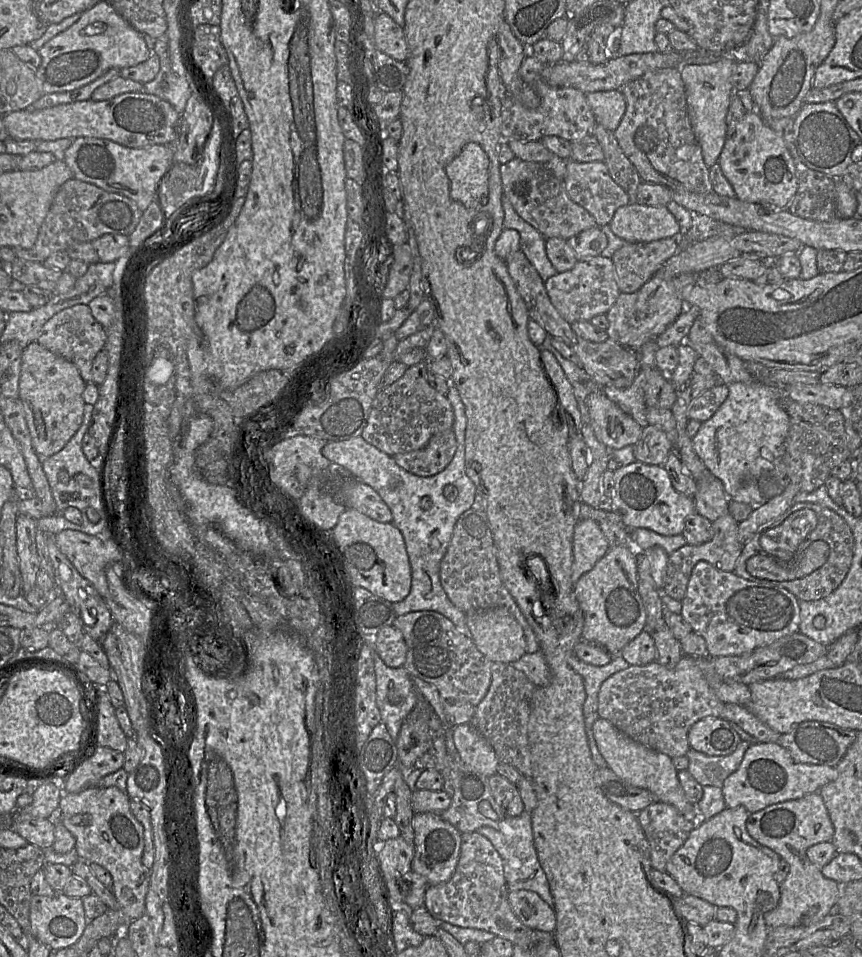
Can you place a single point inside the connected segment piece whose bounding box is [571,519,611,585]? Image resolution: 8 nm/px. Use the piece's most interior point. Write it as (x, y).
(589, 542)

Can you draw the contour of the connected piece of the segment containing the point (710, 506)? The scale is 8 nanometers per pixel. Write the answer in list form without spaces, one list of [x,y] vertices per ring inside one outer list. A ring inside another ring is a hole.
[[[710,472],[710,476],[697,482],[698,490],[694,497],[695,513],[707,518],[712,523],[722,515],[729,513],[730,498],[723,483]]]

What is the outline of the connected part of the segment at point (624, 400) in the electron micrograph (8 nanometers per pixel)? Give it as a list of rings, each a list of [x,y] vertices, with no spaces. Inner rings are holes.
[[[639,370],[632,385],[625,389],[611,386],[599,388],[607,398],[630,415],[642,428],[648,426],[644,402],[644,371]]]

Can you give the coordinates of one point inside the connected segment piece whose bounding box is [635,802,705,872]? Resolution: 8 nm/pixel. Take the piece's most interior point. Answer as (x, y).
(666, 829)

